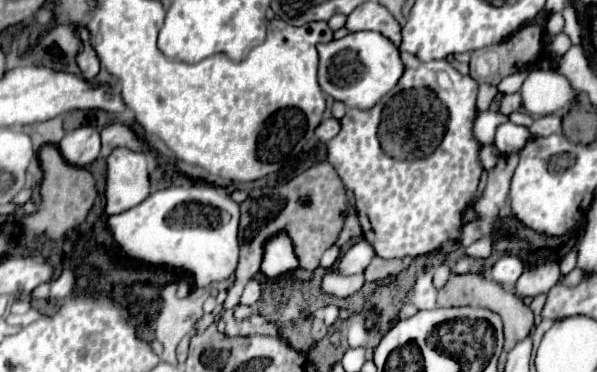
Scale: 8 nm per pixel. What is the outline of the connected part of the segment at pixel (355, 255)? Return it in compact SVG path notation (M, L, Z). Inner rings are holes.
M360 241L354 247L346 251L346 255L340 259L338 271L342 275L354 275L354 273L364 273L366 267L374 259L374 247L368 241Z

